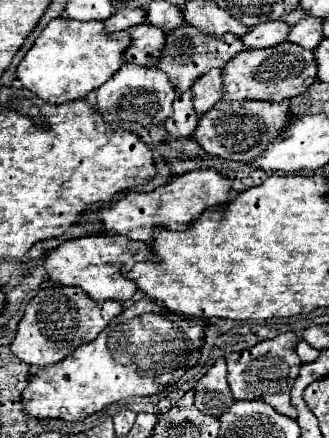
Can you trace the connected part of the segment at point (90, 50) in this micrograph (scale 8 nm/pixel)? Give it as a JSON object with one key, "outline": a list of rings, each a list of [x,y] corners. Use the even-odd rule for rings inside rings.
{"outline":[[[55,18],[41,30],[35,44],[19,62],[17,78],[27,90],[35,92],[45,102],[63,104],[69,100],[77,100],[87,92],[99,88],[103,82],[107,82],[107,78],[111,78],[111,74],[119,70],[119,66],[125,62],[123,52],[127,46],[129,34],[103,34],[103,22]]]}

